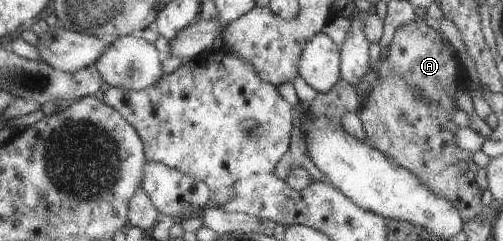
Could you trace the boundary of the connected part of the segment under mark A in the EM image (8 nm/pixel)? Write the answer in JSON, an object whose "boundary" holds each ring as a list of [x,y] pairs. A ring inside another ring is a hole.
{"boundary":[[[414,20],[409,23],[396,24],[393,40],[388,46],[385,58],[376,62],[377,73],[371,74],[374,86],[371,92],[363,95],[363,104],[359,112],[363,120],[368,141],[374,148],[381,150],[385,156],[394,159],[399,165],[410,169],[419,176],[424,186],[427,186],[438,196],[447,198],[461,212],[465,222],[475,219],[484,206],[482,205],[482,188],[476,182],[478,164],[474,162],[474,153],[460,148],[457,145],[456,133],[460,128],[454,118],[451,118],[456,109],[456,94],[468,89],[465,80],[465,69],[455,47],[445,41],[440,31],[431,27],[426,20]],[[419,90],[427,97],[417,97]],[[460,162],[467,163],[468,170],[460,170]]]}

